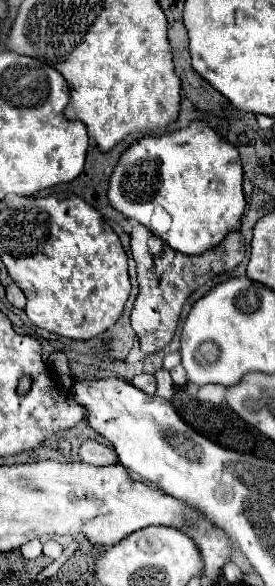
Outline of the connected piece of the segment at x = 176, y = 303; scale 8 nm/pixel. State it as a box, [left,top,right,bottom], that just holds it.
[131,225,245,355]

